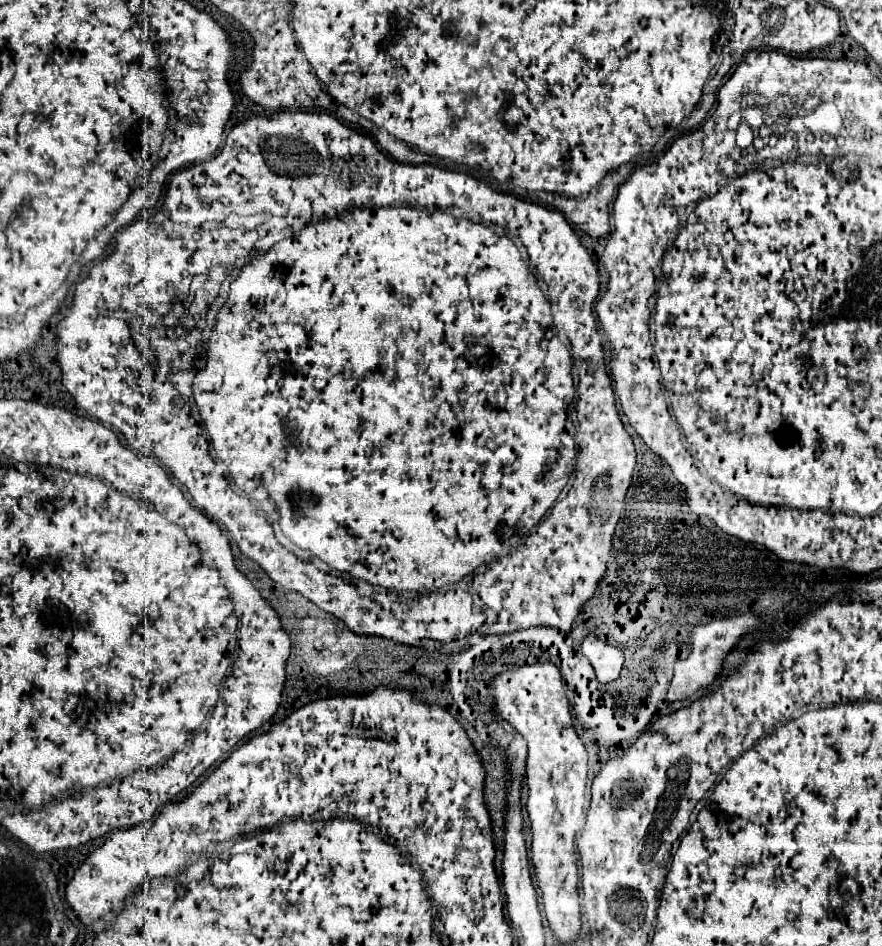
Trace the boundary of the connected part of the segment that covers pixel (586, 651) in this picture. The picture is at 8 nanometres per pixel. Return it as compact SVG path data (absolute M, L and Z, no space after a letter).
M589 634L581 644L581 652L595 668L595 676L599 682L607 684L619 678L623 668L623 652L619 648L613 648L601 642L595 634Z

